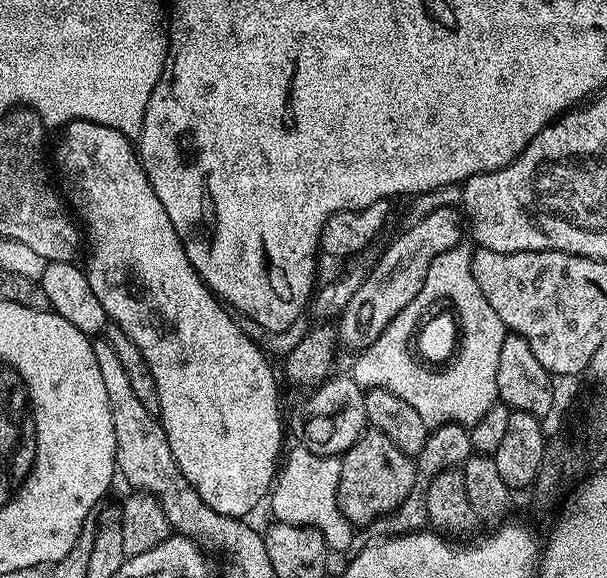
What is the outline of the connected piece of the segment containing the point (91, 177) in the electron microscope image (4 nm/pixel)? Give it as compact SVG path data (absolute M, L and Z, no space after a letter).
M85 120L67 123L62 127L60 134L63 135L59 138L59 147L56 150L54 147L53 150L53 166L57 171L57 182L66 201L73 207L74 213L78 215L81 222L83 217L85 242L86 245L87 242L91 245L91 255L88 256L87 262L85 261L89 288L93 288L97 300L101 300L101 308L105 308L108 319L114 326L121 328L121 332L125 332L125 336L129 336L129 340L133 340L133 344L141 348L141 356L145 356L145 364L149 364L149 372L153 372L153 380L157 380L159 397L157 417L163 423L169 448L173 452L173 460L177 460L177 468L181 468L185 480L193 484L197 496L201 496L203 503L213 508L213 512L221 512L230 518L243 518L262 498L264 501L268 497L281 466L281 451L284 449L283 422L279 419L279 390L275 387L275 374L271 371L266 356L259 351L258 344L235 323L236 315L215 297L207 284L201 280L193 264L189 264L189 256L185 256L185 248L177 236L177 228L173 228L173 220L169 220L165 208L161 208L161 200L157 200L157 192L153 192L145 176L143 164L139 161L132 139L120 130L105 128L101 124L93 124Z

